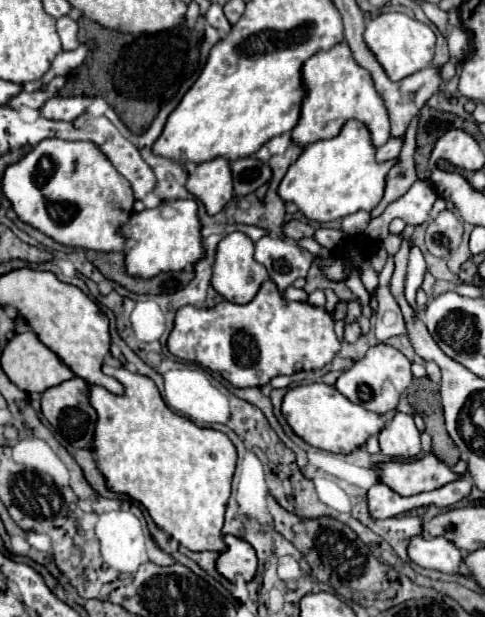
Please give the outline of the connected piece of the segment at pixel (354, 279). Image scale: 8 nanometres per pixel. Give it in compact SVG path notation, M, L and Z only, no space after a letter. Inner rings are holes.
M347 270L348 277L345 281L345 284L349 287L349 289L353 292L353 294L357 294L359 296L359 300L363 302L361 306L363 306L363 314L365 316L371 316L371 308L369 308L369 294L367 294L367 290L365 290L365 287L359 277L359 274L356 271Z

